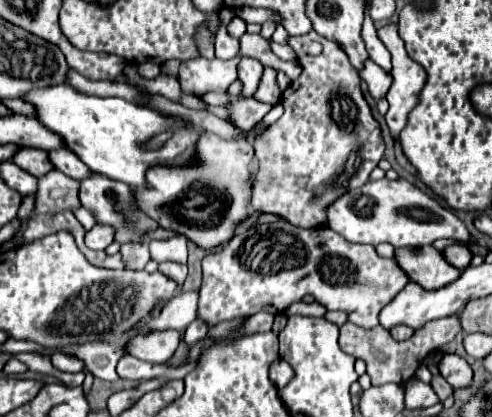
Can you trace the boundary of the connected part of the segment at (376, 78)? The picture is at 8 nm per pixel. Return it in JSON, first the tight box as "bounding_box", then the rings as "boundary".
{"bounding_box":[360,58,392,100],"boundary":[[[370,58],[366,60],[364,70],[360,70],[360,78],[368,84],[368,90],[376,100],[384,98],[388,88],[390,88],[390,84],[392,84],[392,76],[386,74],[380,66],[376,66]]]}

